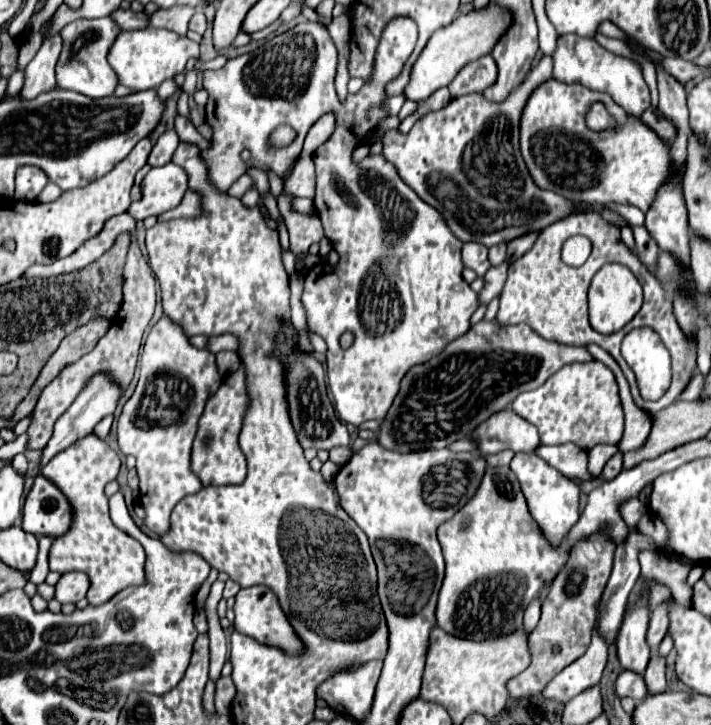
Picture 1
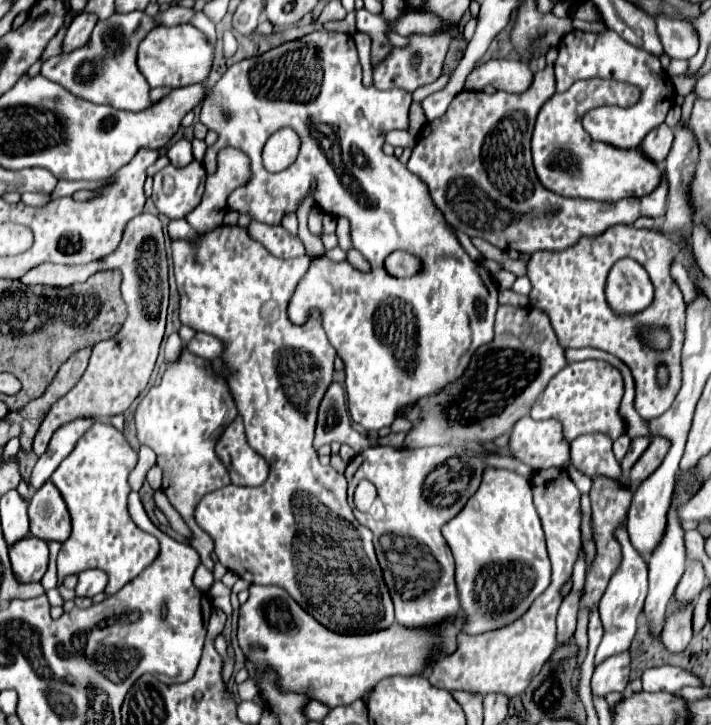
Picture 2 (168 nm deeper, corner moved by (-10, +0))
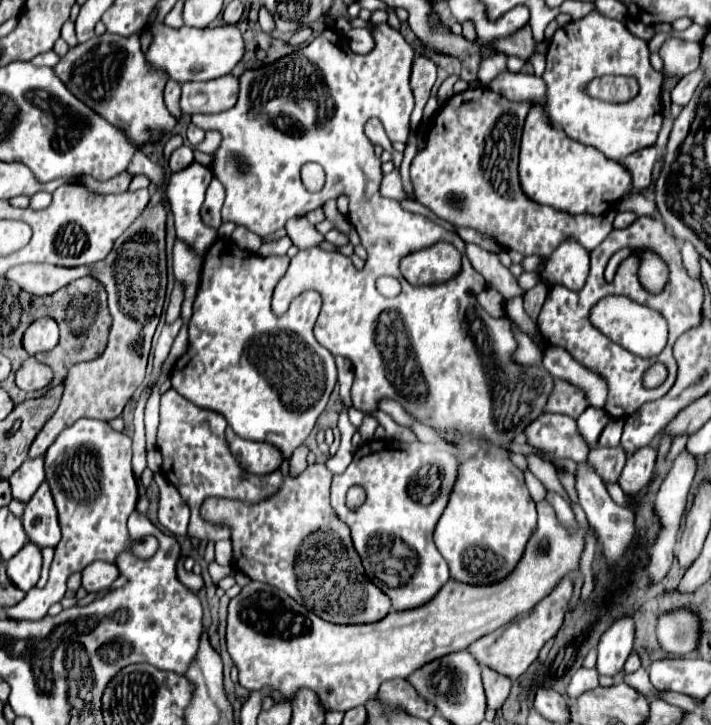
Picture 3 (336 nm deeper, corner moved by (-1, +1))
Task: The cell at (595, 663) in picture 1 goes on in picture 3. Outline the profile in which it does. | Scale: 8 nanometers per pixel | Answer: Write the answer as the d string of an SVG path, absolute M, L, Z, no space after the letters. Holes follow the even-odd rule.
M583 460L577 464L577 474L575 474L575 490L579 496L579 504L587 514L589 524L595 528L599 544L603 548L603 554L607 556L609 562L617 562L623 556L623 550L627 550L627 546L631 544L631 538L635 534L635 524L633 524L633 514L629 508L623 508L619 504L613 502L613 498L609 496L605 482L601 480L601 476L595 472L595 468Z

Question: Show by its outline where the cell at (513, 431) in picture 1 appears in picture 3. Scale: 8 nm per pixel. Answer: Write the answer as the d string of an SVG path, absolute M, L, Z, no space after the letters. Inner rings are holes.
M543 414L525 430L529 444L541 448L549 460L571 458L573 462L587 460L589 444L583 440L577 422L565 414Z

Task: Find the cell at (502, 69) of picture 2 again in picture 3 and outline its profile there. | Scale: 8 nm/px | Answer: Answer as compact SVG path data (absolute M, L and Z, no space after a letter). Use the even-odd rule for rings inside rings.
M505 70L499 74L491 86L491 90L507 96L511 102L533 102L533 104L547 104L547 86L543 78L529 76L529 74L513 74Z

